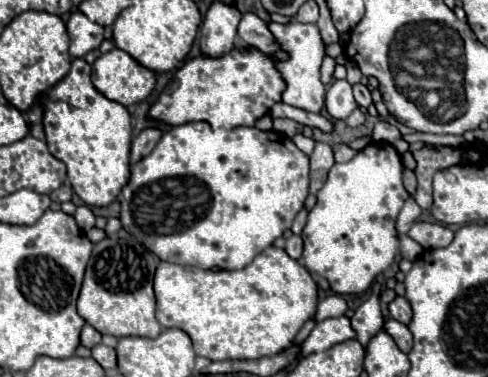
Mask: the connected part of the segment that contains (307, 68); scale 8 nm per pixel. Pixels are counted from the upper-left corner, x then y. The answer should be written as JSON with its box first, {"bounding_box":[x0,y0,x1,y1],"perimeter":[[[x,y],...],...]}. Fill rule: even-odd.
{"bounding_box":[268,22,324,112],"perimeter":[[[270,22],[268,28],[272,30],[280,46],[290,54],[288,62],[276,60],[276,66],[286,80],[286,92],[282,94],[282,102],[306,112],[320,112],[324,108],[324,84],[320,82],[320,66],[324,60],[324,40],[320,36],[318,26],[302,24],[302,22],[290,22],[290,24]]]}

